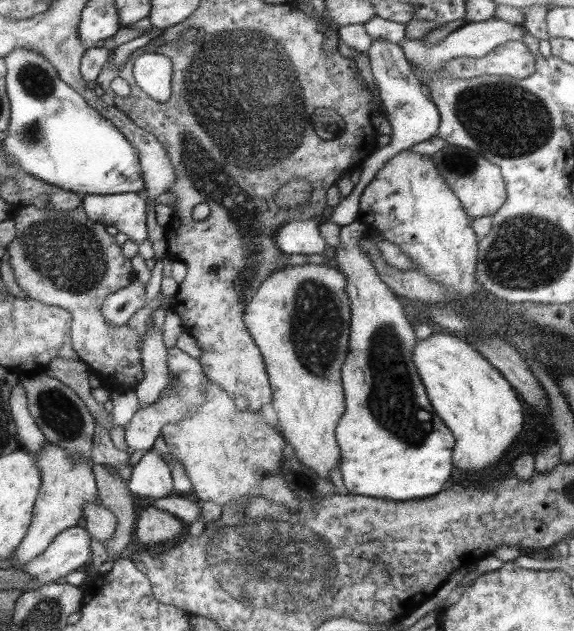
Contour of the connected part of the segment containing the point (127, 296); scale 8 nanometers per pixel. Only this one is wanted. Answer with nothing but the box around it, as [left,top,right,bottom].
[103,280,145,327]

